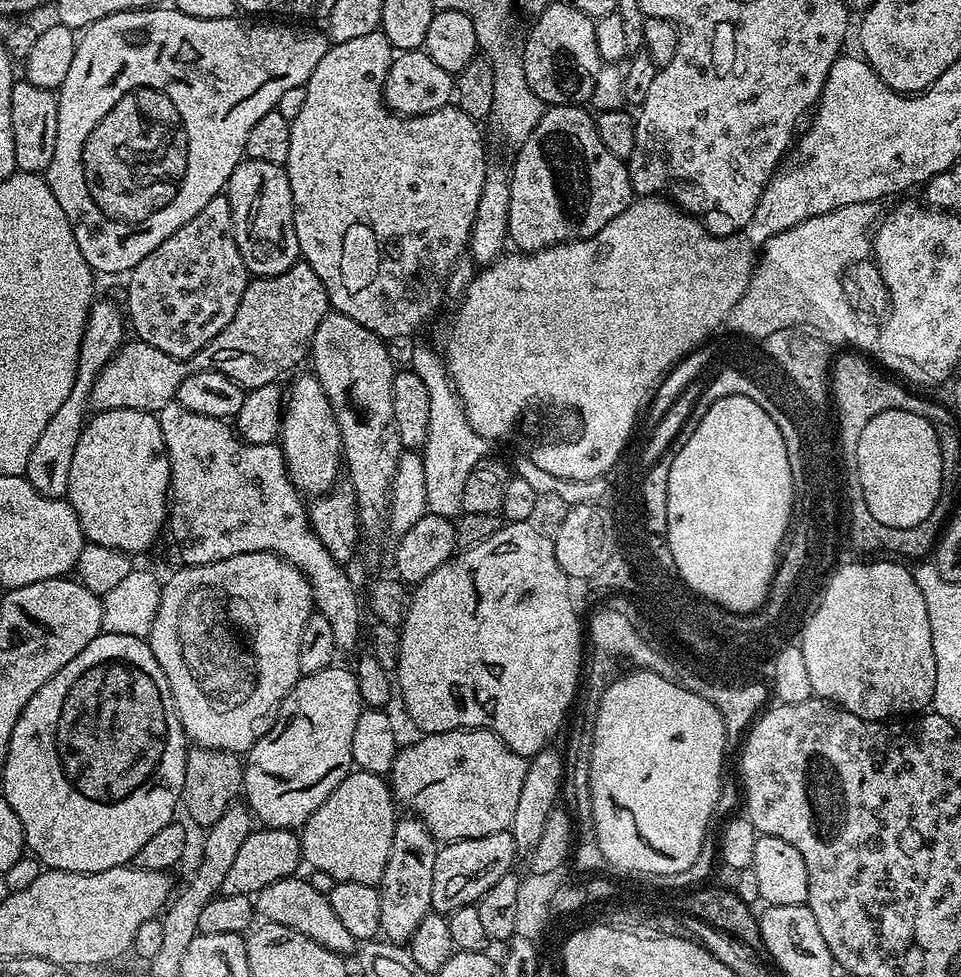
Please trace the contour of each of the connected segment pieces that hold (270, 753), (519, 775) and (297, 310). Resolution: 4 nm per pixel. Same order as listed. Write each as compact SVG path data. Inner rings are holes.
M339 666L323 668L320 672L301 675L296 685L280 704L274 726L246 754L243 761L243 799L251 815L265 828L299 829L326 802L326 798L353 771L352 747L354 726L358 726L358 714L362 701L358 694L358 682L351 671Z
M455 728L449 732L430 732L419 737L413 744L408 744L397 751L394 764L390 773L390 787L392 798L401 809L409 808L409 813L414 814L415 819L419 820L428 833L436 837L440 842L451 842L454 840L469 840L470 838L486 838L486 834L498 834L507 832L511 829L514 810L518 810L518 794L522 794L522 784L526 778L528 760L519 756L514 750L510 750L493 732L487 732L485 728L465 728L463 730Z
M298 262L277 276L249 279L230 326L189 360L162 354L162 350L135 338L121 344L94 378L88 408L93 413L119 408L159 413L162 406L175 401L178 386L195 372L226 374L245 390L277 383L283 372L303 360L305 363L314 330L329 311L328 290L308 264Z

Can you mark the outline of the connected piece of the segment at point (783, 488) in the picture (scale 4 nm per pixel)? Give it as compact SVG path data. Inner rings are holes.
M723 396L718 399L706 416L698 423L698 428L690 434L690 440L681 449L675 450L672 465L667 465L668 474L668 505L671 509L671 542L675 552L676 562L680 570L687 577L693 588L699 588L704 595L712 596L721 604L728 605L739 614L749 614L761 609L768 597L768 589L772 584L772 577L776 573L774 558L781 551L786 537L789 535L791 522L791 468L787 460L786 442L782 442L782 430L775 416L758 400L748 396Z

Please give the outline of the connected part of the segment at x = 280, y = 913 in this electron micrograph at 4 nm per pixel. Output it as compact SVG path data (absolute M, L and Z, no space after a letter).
M287 878L274 881L274 883L266 885L264 889L257 892L254 896L257 917L263 918L270 924L286 926L290 930L298 930L298 934L306 934L306 938L310 938L326 950L335 952L337 956L351 957L351 952L353 955L357 951L358 942L354 938L354 934L348 933L342 927L342 922L334 914L334 910L330 910L327 895L314 890L314 886L307 879L296 879Z

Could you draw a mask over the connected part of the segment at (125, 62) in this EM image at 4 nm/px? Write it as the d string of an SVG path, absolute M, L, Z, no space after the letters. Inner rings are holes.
M157 6L141 8L135 12L115 12L98 22L89 24L79 33L74 50L74 62L70 62L70 71L60 83L58 89L58 126L56 127L56 149L54 158L50 158L50 166L46 179L54 198L58 198L58 206L70 222L74 230L74 242L78 242L78 250L82 250L82 258L90 265L93 273L131 272L150 250L162 246L174 230L186 226L210 198L221 195L225 191L230 174L245 159L244 147L250 130L254 130L254 122L262 118L262 114L270 114L276 107L278 98L286 94L286 90L302 88L307 84L314 66L322 62L327 54L330 41L323 31L307 32L307 27L291 28L288 22L272 22L276 24L247 24L236 16L230 18L190 18L190 14L182 14L175 6Z

